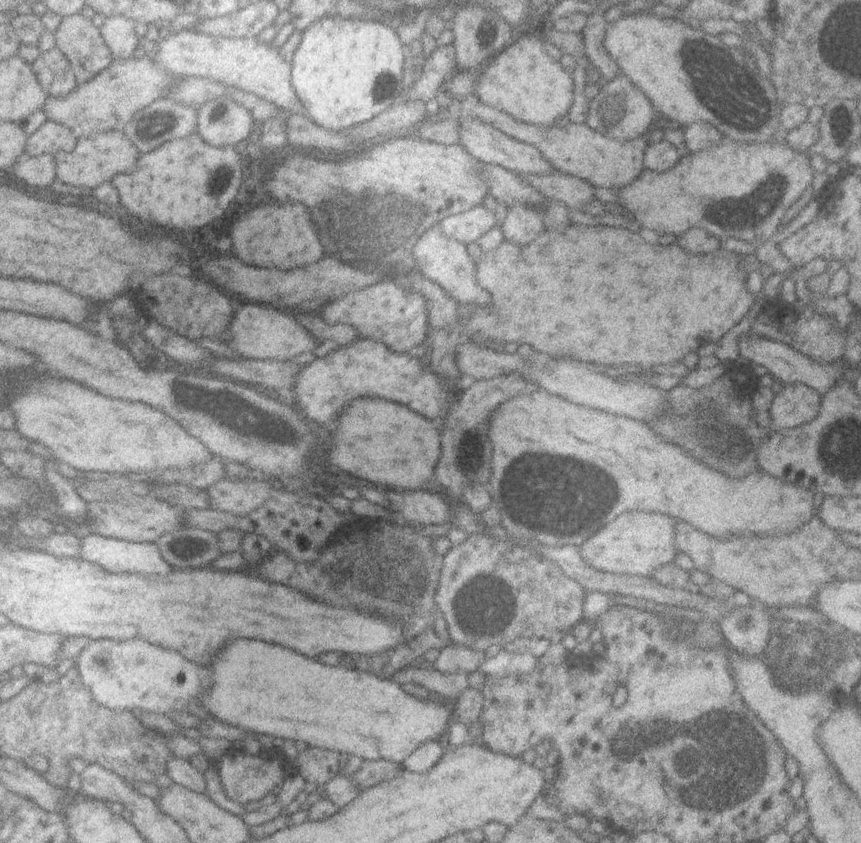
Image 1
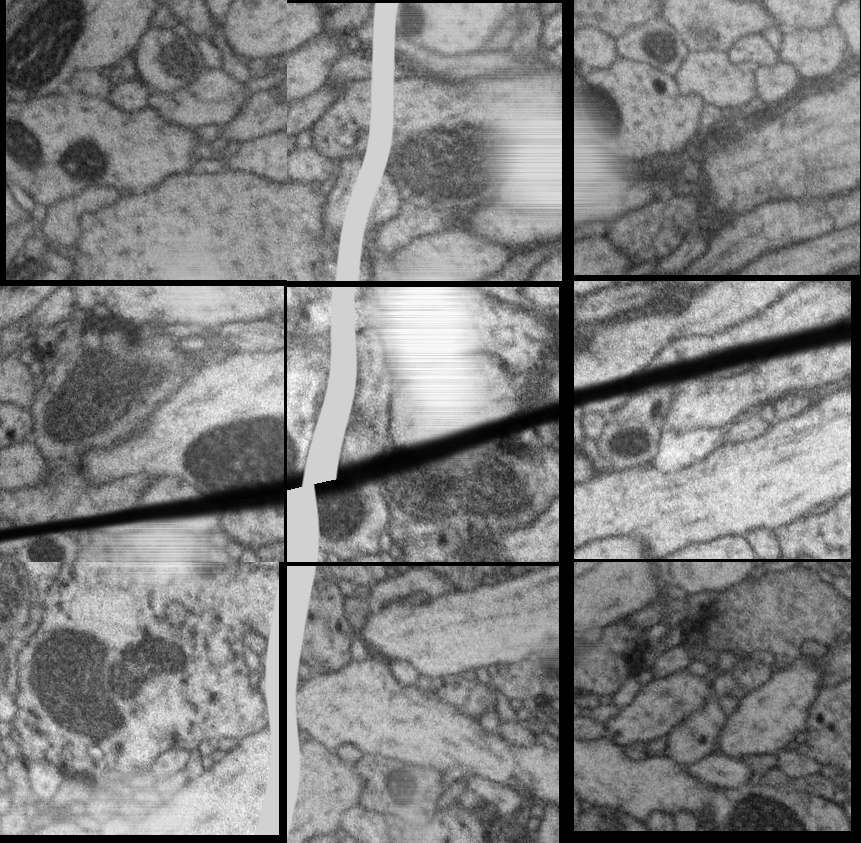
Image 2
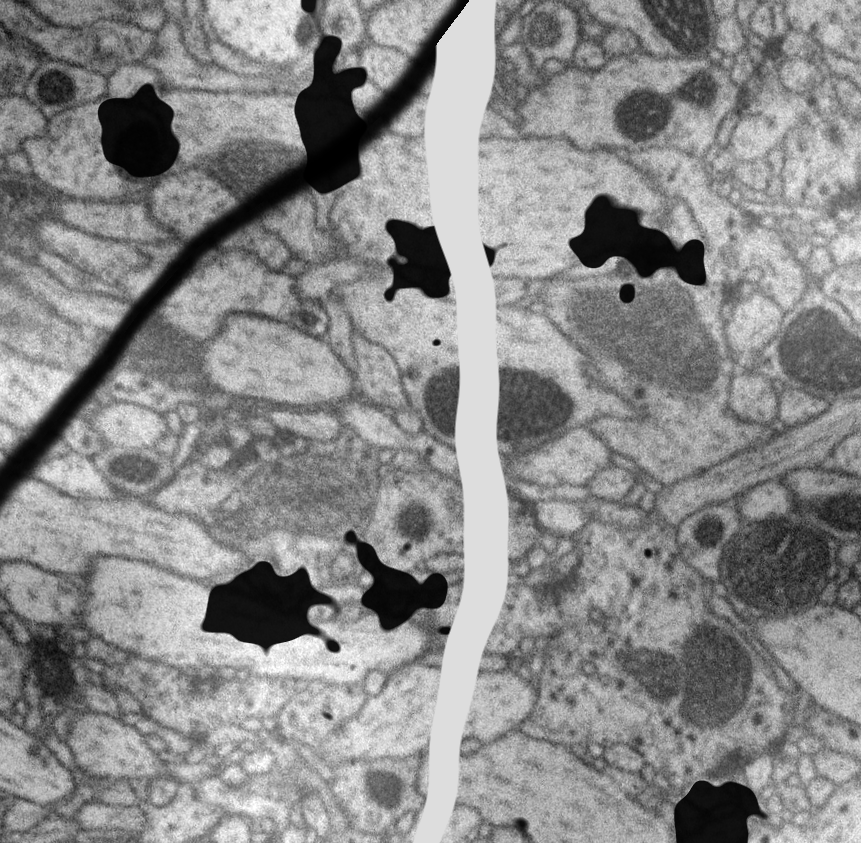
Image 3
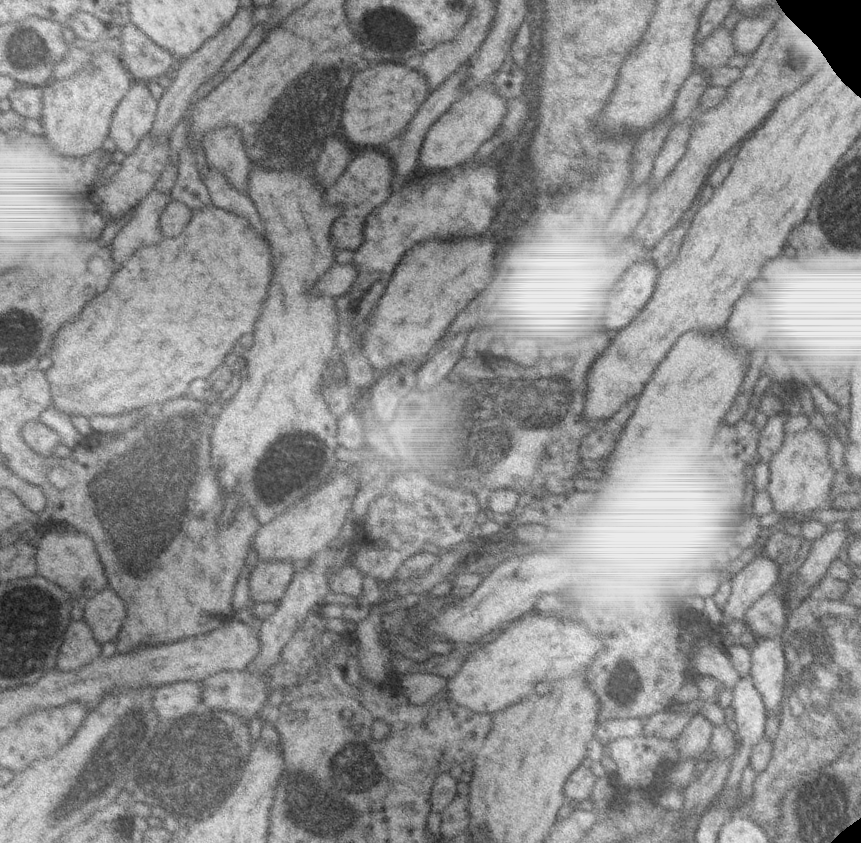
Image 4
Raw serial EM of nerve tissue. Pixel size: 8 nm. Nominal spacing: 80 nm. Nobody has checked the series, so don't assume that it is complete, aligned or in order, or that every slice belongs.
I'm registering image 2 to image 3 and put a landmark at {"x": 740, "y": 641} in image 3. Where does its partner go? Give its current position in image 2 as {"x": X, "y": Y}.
{"x": 35, "y": 652}

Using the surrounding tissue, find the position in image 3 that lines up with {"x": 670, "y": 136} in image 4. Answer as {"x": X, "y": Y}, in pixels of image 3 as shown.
{"x": 4, "y": 435}

